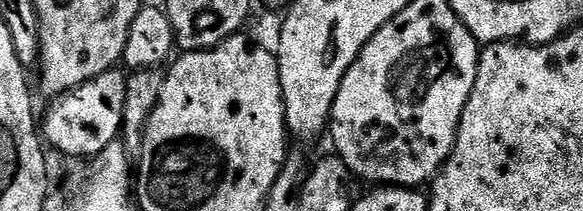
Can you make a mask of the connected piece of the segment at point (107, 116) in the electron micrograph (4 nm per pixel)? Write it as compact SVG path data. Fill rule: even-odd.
M113 68L94 76L89 82L82 86L75 86L73 90L68 90L55 99L56 102L48 110L48 115L42 118L42 138L49 147L61 150L64 154L69 154L72 158L82 158L81 160L91 160L102 152L111 141L121 137L124 121L122 112L126 112L126 84L128 74L123 69Z

